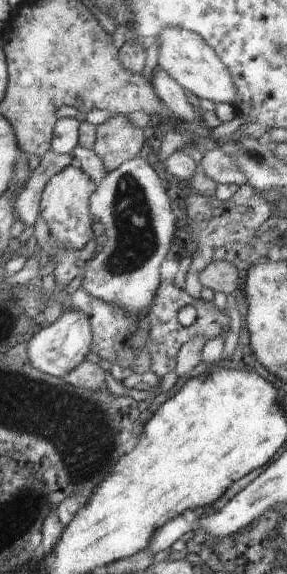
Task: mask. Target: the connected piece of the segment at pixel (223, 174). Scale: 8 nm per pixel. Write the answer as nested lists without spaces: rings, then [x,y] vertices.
[[[213,147],[203,153],[199,164],[203,166],[204,172],[217,183],[235,183],[243,185],[248,183],[247,176],[236,164],[234,157],[228,156],[223,150]]]

